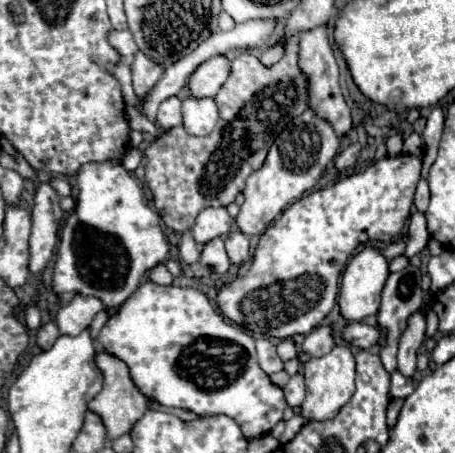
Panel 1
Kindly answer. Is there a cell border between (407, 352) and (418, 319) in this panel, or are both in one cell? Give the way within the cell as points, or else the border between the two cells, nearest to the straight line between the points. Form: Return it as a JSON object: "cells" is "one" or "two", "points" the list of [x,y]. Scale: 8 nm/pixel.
{"cells":"one","points":[[405,349]]}

